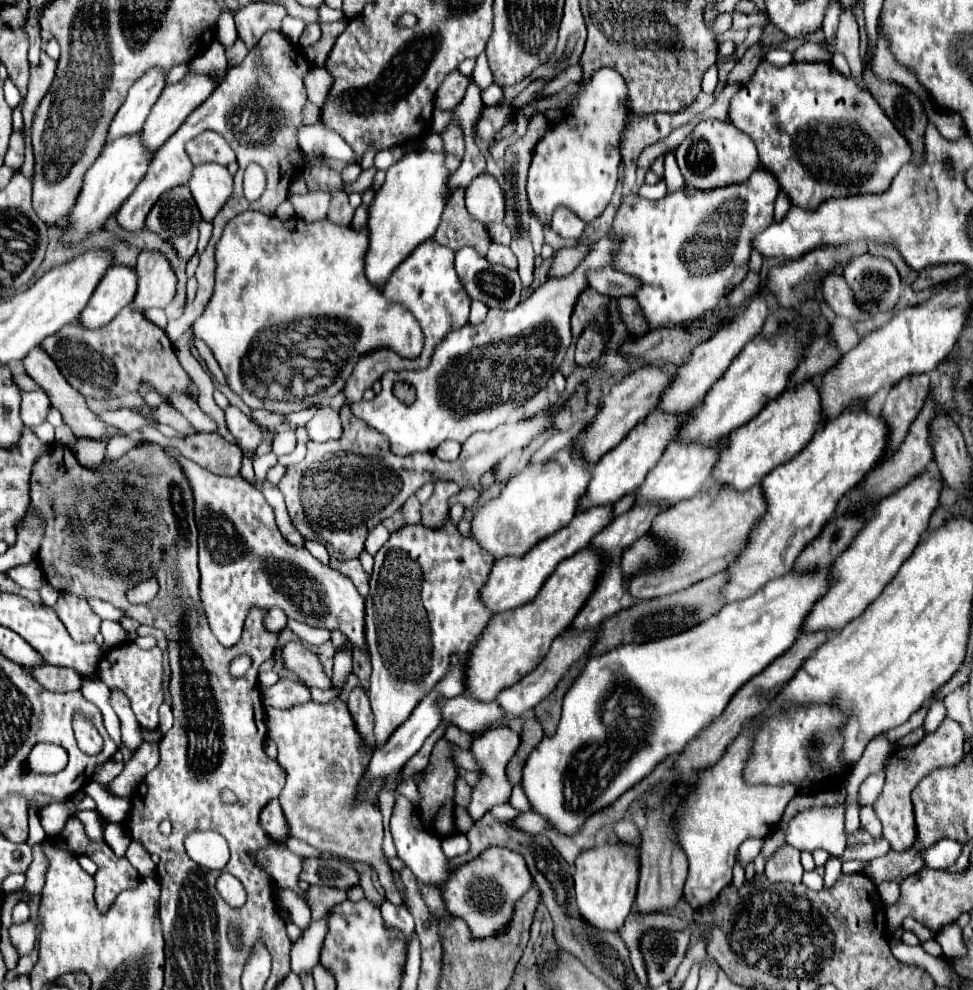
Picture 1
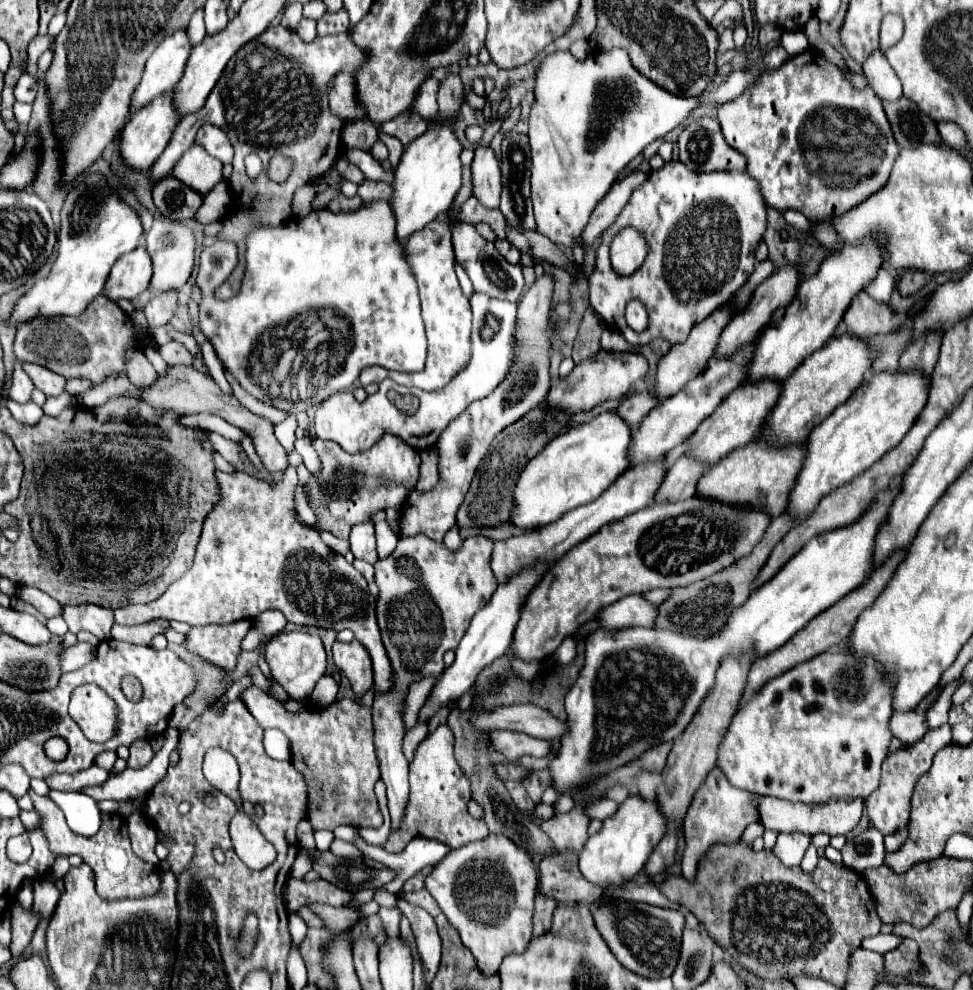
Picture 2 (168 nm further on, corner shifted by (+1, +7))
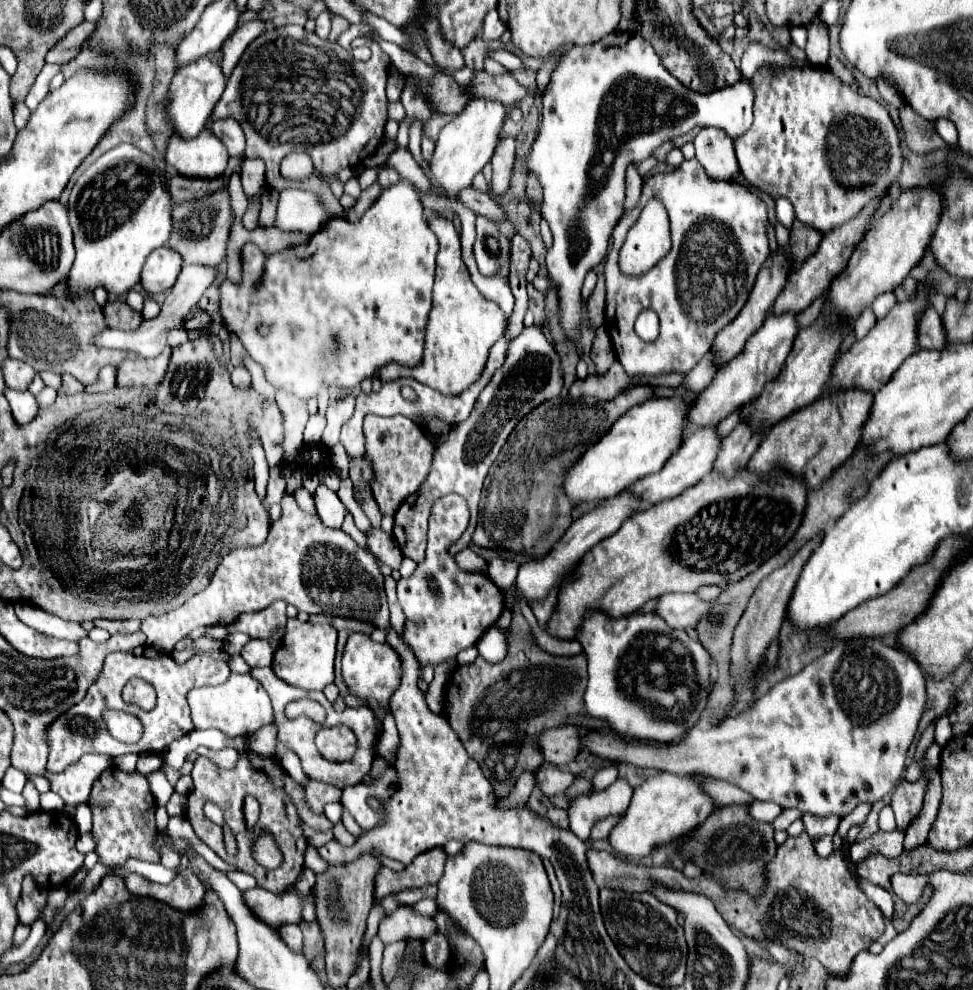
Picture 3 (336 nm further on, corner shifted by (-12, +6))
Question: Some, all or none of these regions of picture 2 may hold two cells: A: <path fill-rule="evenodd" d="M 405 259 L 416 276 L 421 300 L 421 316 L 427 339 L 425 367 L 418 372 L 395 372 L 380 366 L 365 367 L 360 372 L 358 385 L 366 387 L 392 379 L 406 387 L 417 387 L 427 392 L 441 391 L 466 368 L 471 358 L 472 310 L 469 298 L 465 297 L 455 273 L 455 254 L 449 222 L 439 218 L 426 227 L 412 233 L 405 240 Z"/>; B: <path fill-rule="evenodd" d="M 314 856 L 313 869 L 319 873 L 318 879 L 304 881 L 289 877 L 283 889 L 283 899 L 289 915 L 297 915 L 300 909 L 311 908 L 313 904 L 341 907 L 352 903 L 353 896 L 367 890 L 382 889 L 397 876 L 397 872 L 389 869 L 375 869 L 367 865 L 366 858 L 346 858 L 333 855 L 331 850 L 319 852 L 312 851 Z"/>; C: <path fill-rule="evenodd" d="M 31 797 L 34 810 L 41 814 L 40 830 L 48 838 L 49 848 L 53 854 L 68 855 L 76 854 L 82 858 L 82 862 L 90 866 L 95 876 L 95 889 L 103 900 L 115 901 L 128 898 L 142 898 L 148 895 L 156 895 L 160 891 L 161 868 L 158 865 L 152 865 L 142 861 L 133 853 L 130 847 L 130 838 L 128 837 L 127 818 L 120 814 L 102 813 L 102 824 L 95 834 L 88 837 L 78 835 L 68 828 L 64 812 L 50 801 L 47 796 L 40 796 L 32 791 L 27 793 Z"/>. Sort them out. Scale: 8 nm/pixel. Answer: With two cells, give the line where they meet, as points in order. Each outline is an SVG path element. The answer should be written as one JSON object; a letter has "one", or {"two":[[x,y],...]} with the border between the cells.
{"A":"one","B":{"two":[[320,878],[331,882],[339,888],[344,888],[353,895]]},"C":"one"}

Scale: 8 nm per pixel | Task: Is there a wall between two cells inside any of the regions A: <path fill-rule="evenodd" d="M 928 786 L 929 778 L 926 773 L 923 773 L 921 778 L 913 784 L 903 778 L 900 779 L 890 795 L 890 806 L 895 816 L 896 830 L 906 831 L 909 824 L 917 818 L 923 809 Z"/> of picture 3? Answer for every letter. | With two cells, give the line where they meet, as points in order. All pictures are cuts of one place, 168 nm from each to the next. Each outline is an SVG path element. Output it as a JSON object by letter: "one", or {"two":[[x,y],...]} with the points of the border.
{"A":"one"}

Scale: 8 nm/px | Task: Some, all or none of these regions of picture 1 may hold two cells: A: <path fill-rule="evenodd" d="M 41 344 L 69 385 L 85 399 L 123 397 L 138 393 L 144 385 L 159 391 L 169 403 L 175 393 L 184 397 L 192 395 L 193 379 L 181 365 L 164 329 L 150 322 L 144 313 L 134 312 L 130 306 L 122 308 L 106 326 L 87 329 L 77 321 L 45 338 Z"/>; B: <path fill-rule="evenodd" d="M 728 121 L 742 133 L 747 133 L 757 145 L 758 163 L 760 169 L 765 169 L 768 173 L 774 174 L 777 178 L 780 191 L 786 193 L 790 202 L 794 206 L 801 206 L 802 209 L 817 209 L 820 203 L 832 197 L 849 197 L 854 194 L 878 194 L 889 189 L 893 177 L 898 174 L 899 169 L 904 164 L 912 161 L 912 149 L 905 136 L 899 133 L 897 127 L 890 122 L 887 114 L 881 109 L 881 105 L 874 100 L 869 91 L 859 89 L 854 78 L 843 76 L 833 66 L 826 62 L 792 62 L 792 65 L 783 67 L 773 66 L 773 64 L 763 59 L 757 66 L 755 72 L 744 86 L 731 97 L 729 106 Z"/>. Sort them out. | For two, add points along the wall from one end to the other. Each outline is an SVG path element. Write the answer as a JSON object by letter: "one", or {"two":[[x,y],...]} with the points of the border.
{"A":"one","B":"one"}

